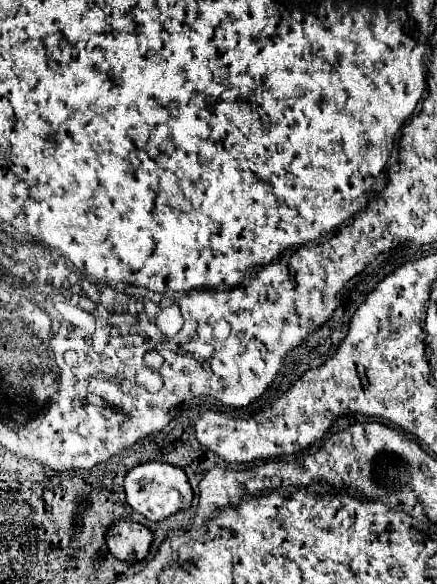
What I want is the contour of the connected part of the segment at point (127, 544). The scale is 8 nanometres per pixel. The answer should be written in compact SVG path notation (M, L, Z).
M119 519L109 527L105 539L109 551L117 559L125 563L137 563L147 557L153 533L141 523L135 523L131 519Z

